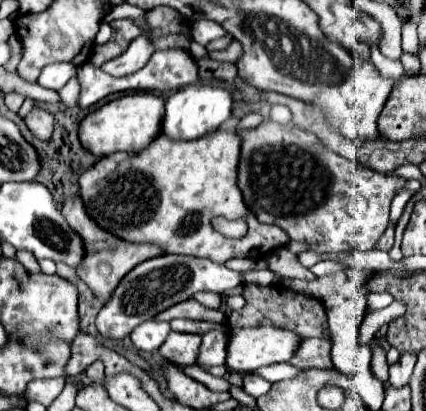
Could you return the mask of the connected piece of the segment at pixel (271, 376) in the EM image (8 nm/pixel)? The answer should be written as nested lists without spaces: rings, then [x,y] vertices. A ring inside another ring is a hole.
[[[273,364],[273,366],[265,366],[257,370],[265,380],[269,382],[279,382],[279,380],[287,380],[287,378],[295,378],[301,370],[291,366],[291,364]]]

